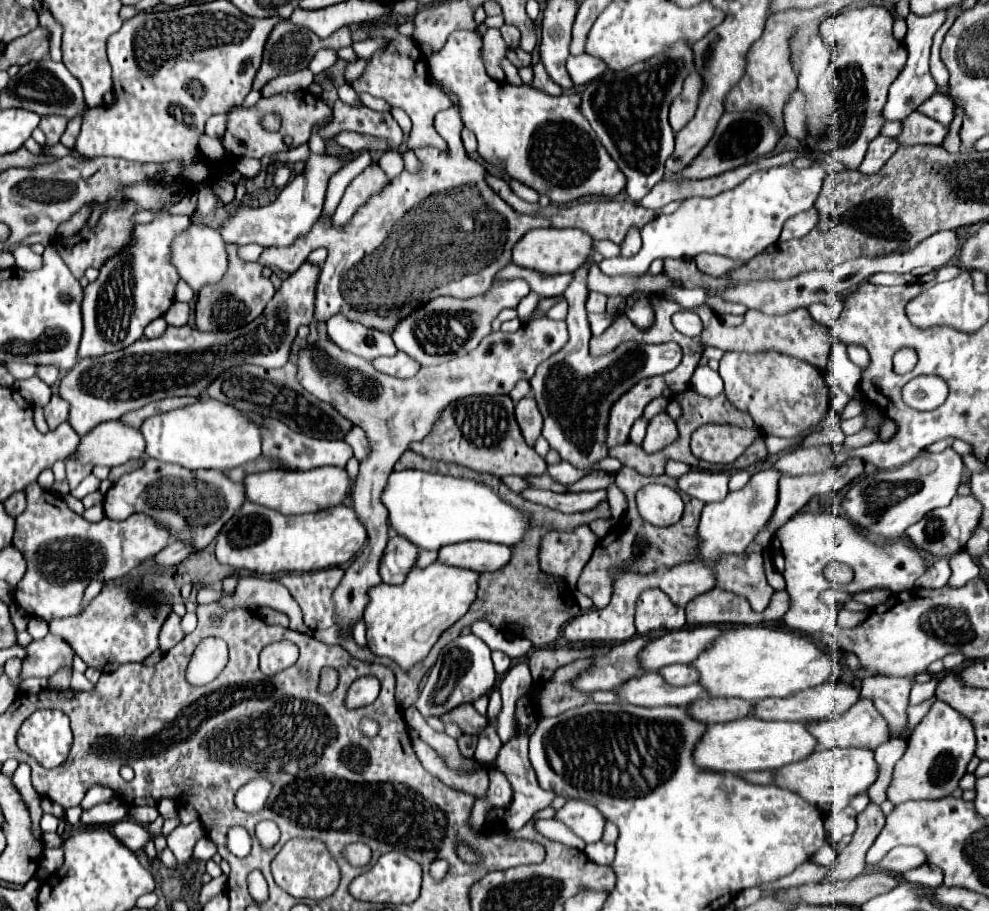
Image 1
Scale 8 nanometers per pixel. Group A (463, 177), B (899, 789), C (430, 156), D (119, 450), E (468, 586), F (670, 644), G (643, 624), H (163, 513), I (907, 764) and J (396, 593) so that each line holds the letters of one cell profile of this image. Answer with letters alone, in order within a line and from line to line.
A C
B I
D
E J
F
G
H

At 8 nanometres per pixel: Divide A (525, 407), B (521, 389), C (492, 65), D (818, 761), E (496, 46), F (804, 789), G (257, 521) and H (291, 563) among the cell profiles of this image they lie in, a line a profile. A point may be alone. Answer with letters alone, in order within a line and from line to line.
A
B
C E
D F
G H

